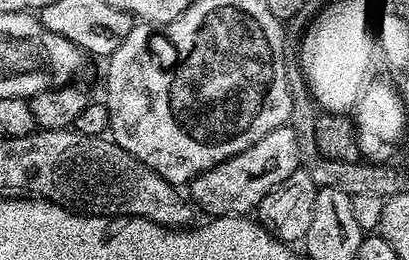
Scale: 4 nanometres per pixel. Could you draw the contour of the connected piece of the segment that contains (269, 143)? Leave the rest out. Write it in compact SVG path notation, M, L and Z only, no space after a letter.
M287 123L268 131L268 135L252 143L252 147L224 159L224 163L195 177L188 186L188 197L199 210L202 208L204 212L210 213L206 215L211 218L250 215L257 210L264 195L284 183L284 179L288 179L288 175L298 170L301 163L296 131L293 125Z

